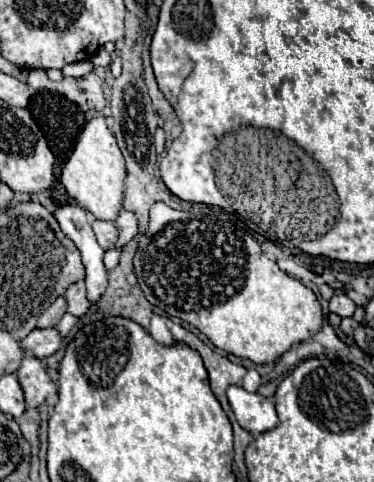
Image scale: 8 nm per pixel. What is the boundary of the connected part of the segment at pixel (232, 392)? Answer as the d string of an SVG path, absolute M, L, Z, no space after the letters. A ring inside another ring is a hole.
M230 386L226 390L226 396L238 424L252 436L258 436L278 426L272 398L260 396L258 392L246 392L242 386Z

